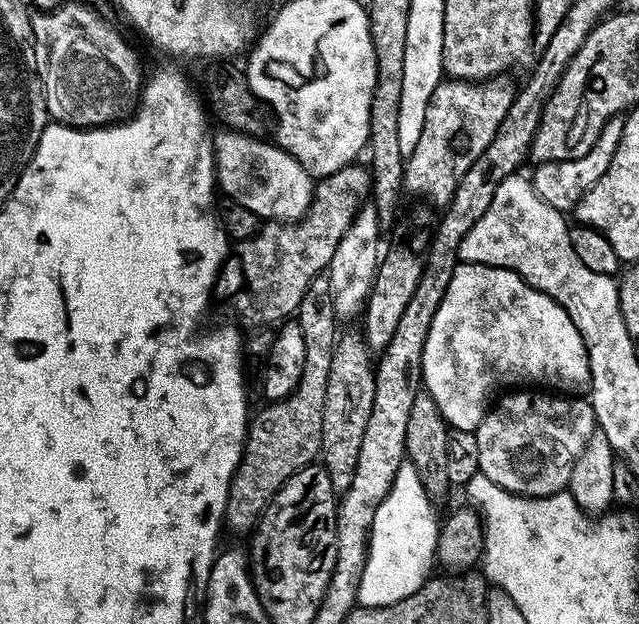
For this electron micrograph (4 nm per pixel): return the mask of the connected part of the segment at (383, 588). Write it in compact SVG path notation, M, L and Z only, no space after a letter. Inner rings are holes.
M409 463L403 464L397 471L385 499L377 507L377 513L373 515L371 539L367 543L367 562L363 568L357 594L360 606L381 607L389 603L404 601L409 595L415 594L430 578L433 571L431 569L435 567L435 549L440 526L437 517L435 521L435 509L431 505L434 505L432 498L428 497L415 468Z

